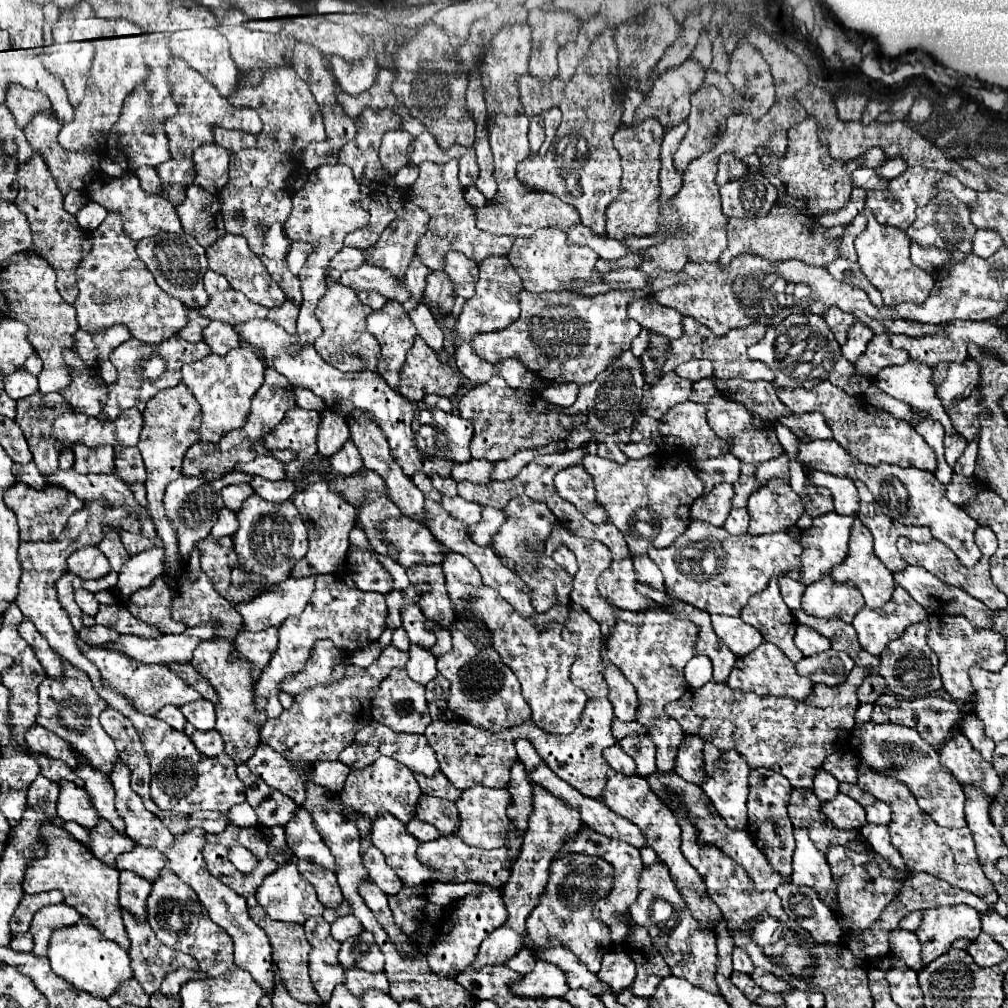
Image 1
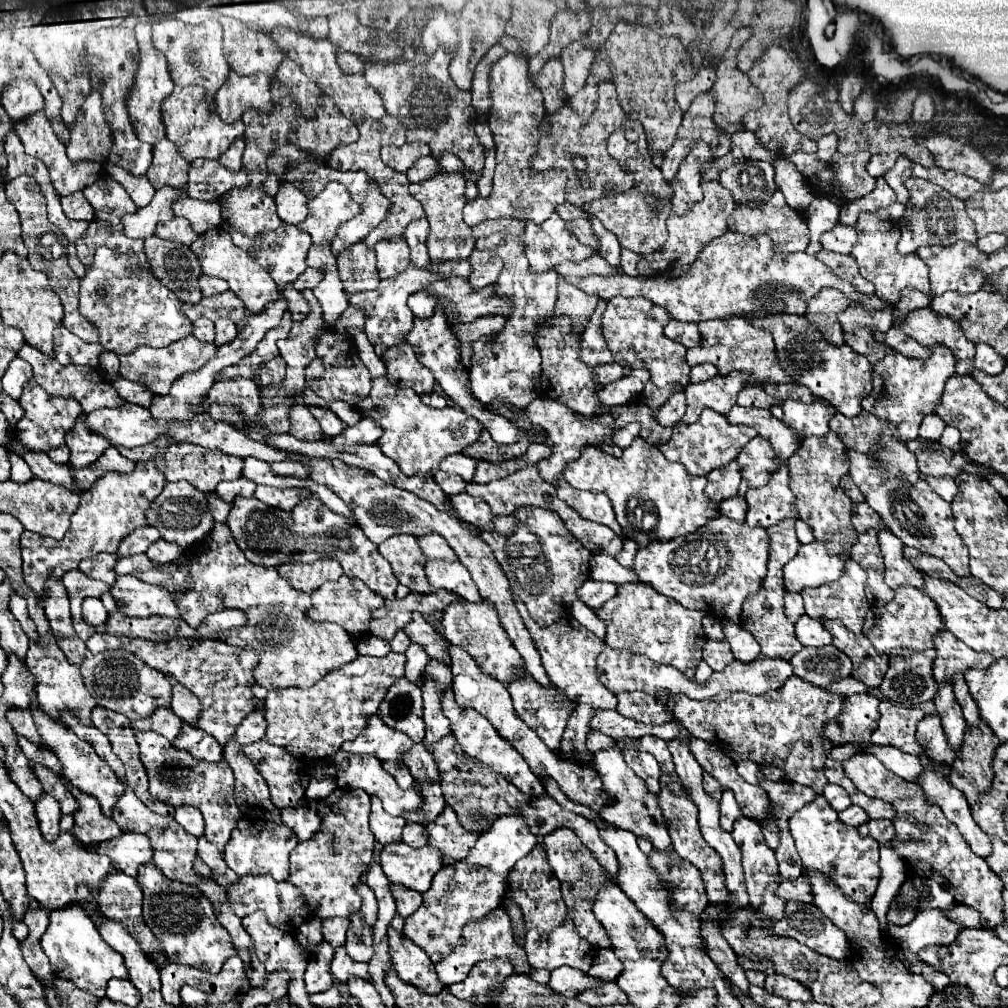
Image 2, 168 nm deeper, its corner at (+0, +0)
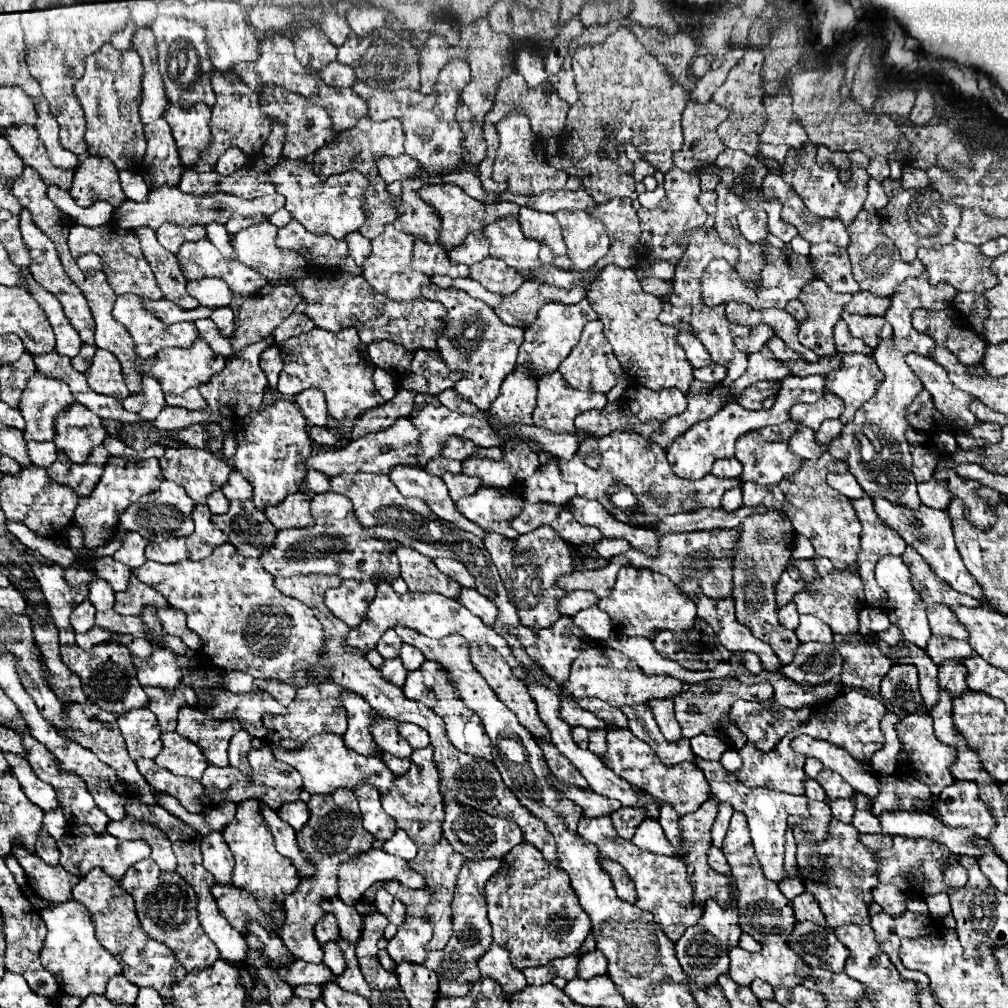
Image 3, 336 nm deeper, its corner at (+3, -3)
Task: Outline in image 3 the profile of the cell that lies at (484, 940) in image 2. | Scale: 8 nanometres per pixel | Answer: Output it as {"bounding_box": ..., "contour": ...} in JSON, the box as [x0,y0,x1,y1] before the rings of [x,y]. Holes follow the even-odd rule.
{"bounding_box":[478,944,526,1000],"contour":[[[492,944],[490,950],[480,958],[478,968],[480,968],[482,976],[500,984],[506,1000],[510,1000],[510,996],[514,996],[514,992],[520,992],[522,988],[526,988],[524,974],[512,966],[510,954],[496,944]]]}

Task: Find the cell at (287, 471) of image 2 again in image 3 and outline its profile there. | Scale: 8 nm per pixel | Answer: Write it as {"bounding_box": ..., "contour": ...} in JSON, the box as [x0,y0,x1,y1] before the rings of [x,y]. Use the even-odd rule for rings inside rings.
{"bounding_box":[306,418,418,476],"contour":[[[398,418],[390,428],[382,430],[382,432],[374,432],[370,436],[362,436],[358,440],[348,442],[344,448],[334,448],[334,450],[326,450],[326,452],[318,452],[314,456],[310,456],[306,460],[306,468],[310,470],[320,470],[326,476],[340,476],[340,474],[348,474],[348,472],[374,472],[374,474],[390,474],[390,468],[402,464],[402,466],[414,466],[414,448],[418,446],[418,430],[414,428],[414,424],[410,424],[410,418]]]}

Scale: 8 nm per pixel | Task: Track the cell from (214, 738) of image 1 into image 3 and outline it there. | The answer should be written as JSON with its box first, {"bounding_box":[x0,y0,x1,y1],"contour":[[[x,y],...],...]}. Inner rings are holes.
{"bounding_box":[154,732,206,780],"contour":[[[178,732],[162,734],[162,752],[154,758],[154,762],[176,776],[190,780],[200,780],[206,770],[202,750],[194,742],[184,740]]]}

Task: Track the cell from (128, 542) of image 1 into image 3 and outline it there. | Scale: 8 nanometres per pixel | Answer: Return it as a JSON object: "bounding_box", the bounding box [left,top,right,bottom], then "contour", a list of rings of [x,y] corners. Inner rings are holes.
{"bounding_box":[114,532,148,570],"contour":[[[126,532],[120,550],[116,550],[116,554],[114,554],[114,560],[136,570],[146,562],[146,556],[144,556],[146,546],[148,546],[148,542],[138,532]]]}

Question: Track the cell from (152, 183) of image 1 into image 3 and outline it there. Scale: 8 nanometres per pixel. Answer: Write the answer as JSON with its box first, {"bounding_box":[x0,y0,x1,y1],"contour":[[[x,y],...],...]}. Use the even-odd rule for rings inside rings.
{"bounding_box":[74,44,146,170],"contour":[[[104,44],[102,50],[86,58],[86,72],[74,84],[86,114],[86,144],[90,156],[112,160],[118,170],[134,170],[142,164],[146,152],[146,138],[138,104],[142,98],[142,60],[134,48],[116,50],[112,44]]]}

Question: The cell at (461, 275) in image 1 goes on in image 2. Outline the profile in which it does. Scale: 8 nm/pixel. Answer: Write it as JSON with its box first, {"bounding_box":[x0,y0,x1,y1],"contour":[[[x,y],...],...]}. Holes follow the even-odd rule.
{"bounding_box":[469,249,503,289],"contour":[[[475,249],[469,255],[469,263],[471,263],[469,285],[473,289],[483,289],[487,285],[493,285],[503,267],[503,261],[499,257],[493,257],[491,253],[481,253],[479,249]]]}

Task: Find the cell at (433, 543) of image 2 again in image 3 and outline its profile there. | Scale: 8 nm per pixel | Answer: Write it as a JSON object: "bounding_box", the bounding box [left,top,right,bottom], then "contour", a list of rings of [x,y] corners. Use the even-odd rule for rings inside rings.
{"bounding_box":[434,558,474,588],"contour":[[[438,558],[434,560],[434,564],[438,566],[438,570],[446,576],[450,576],[452,580],[456,580],[460,586],[464,588],[474,588],[474,578],[470,576],[470,572],[464,568],[462,562],[452,560],[452,558]]]}

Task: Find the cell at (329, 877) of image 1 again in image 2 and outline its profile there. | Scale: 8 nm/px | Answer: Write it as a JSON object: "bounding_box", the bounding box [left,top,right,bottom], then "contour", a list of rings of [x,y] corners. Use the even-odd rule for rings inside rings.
{"bounding_box":[287,789,375,919],"contour":[[[335,789],[327,799],[317,803],[317,809],[321,817],[321,829],[313,839],[299,843],[293,849],[291,875],[287,881],[297,885],[303,891],[313,917],[317,919],[351,917],[361,909],[361,897],[353,891],[353,883],[367,873],[367,867],[373,857],[373,847],[375,847],[375,837],[369,829],[369,795],[365,795],[361,789]]]}

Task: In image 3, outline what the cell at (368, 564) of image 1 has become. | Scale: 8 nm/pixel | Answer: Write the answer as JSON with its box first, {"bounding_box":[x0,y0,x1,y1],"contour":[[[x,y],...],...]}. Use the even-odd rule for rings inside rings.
{"bounding_box":[260,492,400,582],"contour":[[[322,492],[312,498],[312,516],[316,520],[314,526],[302,530],[278,530],[276,544],[270,546],[266,556],[260,556],[260,562],[266,572],[274,578],[278,576],[300,576],[300,574],[336,574],[340,578],[354,580],[370,580],[378,582],[394,582],[400,576],[398,558],[394,554],[396,542],[378,540],[370,536],[358,518],[354,516],[354,508],[350,500],[338,492]],[[316,538],[322,540],[316,542]],[[374,546],[374,550],[370,548]],[[384,546],[384,548],[382,548]],[[312,548],[312,550],[310,550]],[[384,574],[384,578],[378,578]]]}

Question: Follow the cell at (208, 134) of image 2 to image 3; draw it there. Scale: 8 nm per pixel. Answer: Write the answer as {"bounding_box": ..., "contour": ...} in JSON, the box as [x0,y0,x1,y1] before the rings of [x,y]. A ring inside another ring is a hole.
{"bounding_box":[164,104,210,168],"contour":[[[198,104],[192,108],[170,106],[164,114],[166,122],[172,128],[180,160],[186,168],[194,166],[200,152],[208,148],[210,142],[210,108],[206,104]]]}

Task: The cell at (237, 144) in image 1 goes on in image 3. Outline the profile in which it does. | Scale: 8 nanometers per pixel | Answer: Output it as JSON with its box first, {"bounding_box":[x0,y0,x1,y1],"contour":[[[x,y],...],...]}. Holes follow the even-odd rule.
{"bounding_box":[216,148,246,176],"contour":[[[228,148],[216,162],[216,172],[226,176],[226,174],[234,174],[236,170],[240,170],[246,162],[246,154],[238,148]]]}

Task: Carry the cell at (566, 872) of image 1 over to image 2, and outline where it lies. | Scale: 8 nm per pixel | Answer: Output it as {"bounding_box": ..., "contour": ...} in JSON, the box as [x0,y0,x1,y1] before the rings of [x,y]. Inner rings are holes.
{"bounding_box":[525,911,597,973],"contour":[[[567,911],[567,919],[561,927],[553,929],[547,937],[537,933],[537,929],[529,929],[525,953],[531,967],[551,971],[561,965],[569,965],[587,973],[593,965],[593,957],[597,955],[597,947],[593,947],[587,939],[577,937],[577,925],[571,911]]]}

